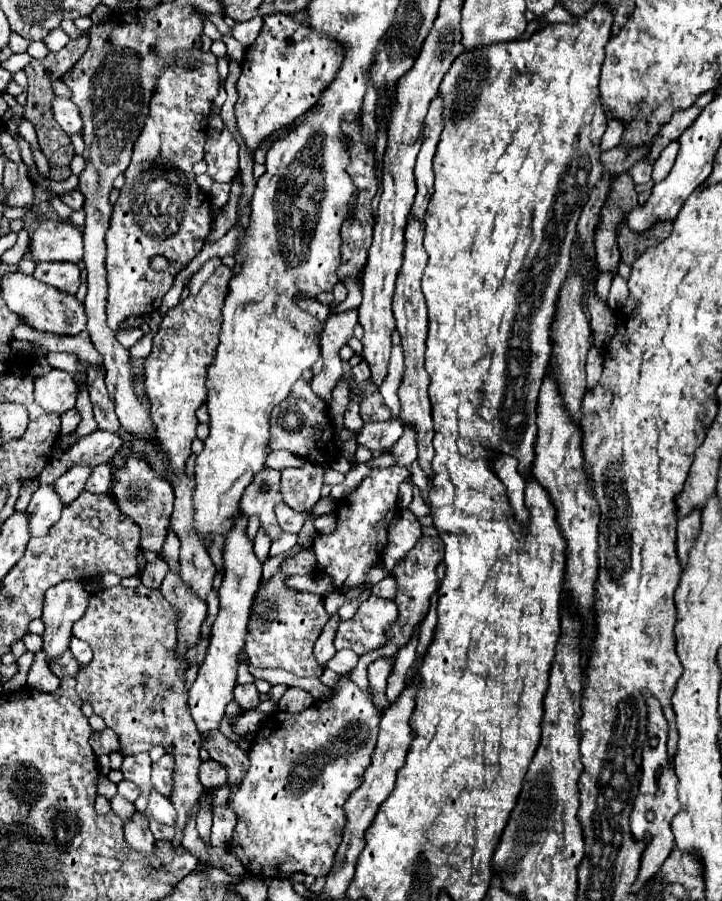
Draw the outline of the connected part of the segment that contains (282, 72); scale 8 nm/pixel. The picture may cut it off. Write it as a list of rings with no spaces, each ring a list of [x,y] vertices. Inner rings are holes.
[[[273,13],[263,17],[263,29],[255,43],[247,47],[241,63],[241,77],[237,81],[239,99],[235,103],[237,129],[253,157],[267,137],[279,129],[291,125],[299,115],[309,111],[331,85],[343,63],[343,43],[319,35],[303,21],[295,21],[291,15]]]

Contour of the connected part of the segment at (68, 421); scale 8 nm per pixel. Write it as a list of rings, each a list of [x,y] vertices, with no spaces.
[[[73,407],[71,411],[65,411],[65,413],[61,415],[61,433],[63,433],[63,435],[73,433],[79,423],[81,423],[81,415],[79,415],[79,411],[77,411],[75,407]]]

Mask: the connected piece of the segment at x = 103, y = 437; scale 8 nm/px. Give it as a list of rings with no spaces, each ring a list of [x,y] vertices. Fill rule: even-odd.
[[[93,431],[85,437],[81,437],[67,453],[73,465],[89,465],[89,467],[97,467],[97,465],[105,465],[109,463],[115,453],[121,447],[121,439],[115,433],[107,433],[107,431]]]

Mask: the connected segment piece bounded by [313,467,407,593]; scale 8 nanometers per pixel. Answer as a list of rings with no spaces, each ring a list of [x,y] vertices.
[[[405,467],[371,469],[371,473],[359,483],[359,487],[337,503],[337,509],[335,509],[337,529],[329,535],[315,537],[313,551],[317,555],[319,571],[333,577],[335,589],[339,593],[347,593],[353,587],[357,587],[365,579],[369,567],[381,561],[383,549],[387,545],[387,527],[397,517],[399,485],[405,479],[407,479]]]

